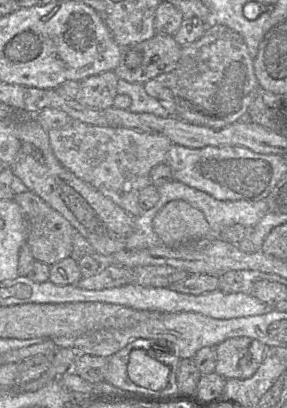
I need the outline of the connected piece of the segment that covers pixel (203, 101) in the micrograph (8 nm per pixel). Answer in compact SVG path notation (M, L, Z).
M222 24L208 28L197 41L181 46L177 66L143 85L146 93L156 99L162 89L168 88L175 97L176 117L214 129L245 119L253 93L259 87L248 46L234 30Z

